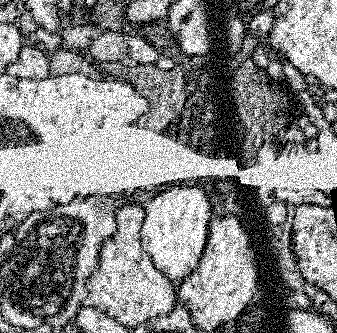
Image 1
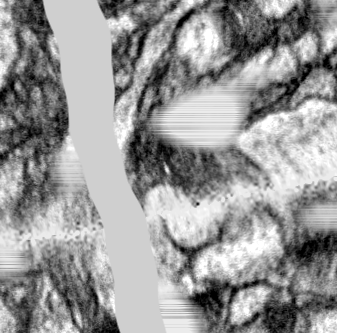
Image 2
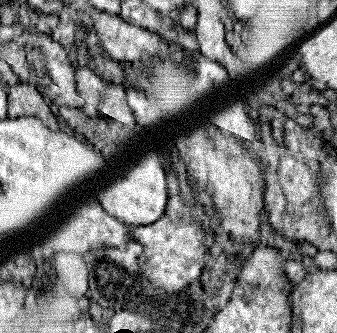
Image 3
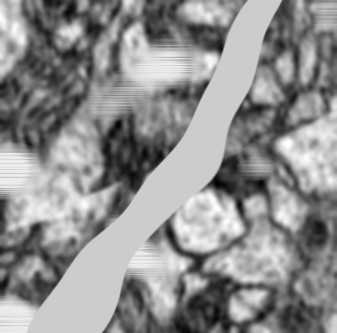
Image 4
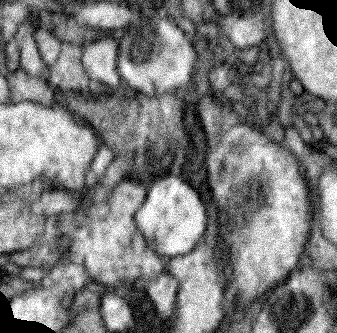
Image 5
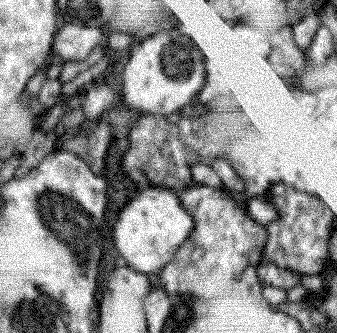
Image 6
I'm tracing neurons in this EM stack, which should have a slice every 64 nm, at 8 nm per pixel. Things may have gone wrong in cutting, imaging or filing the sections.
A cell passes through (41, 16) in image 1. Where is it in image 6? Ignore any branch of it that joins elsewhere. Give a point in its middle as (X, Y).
(320, 53)

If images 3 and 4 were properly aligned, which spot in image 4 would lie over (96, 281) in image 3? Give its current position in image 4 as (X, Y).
(217, 312)

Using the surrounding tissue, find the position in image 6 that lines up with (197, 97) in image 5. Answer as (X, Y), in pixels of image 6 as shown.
(114, 119)

